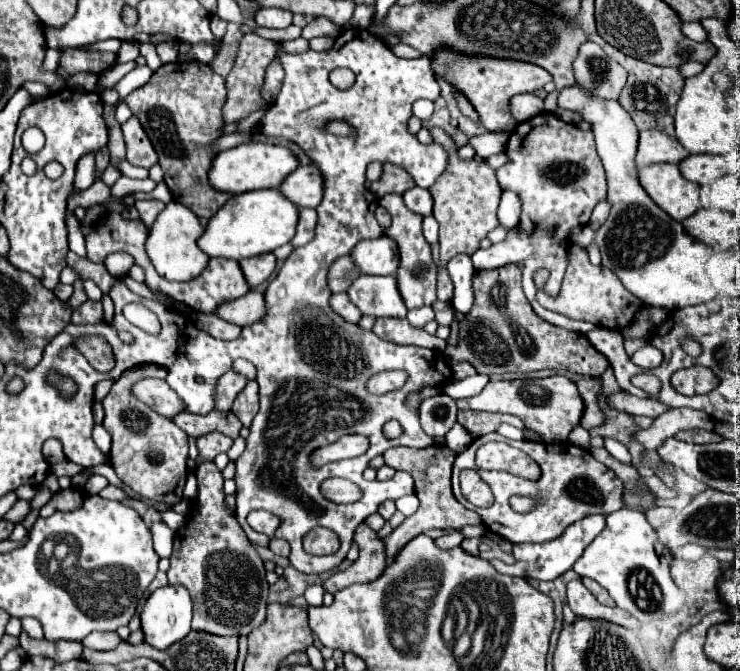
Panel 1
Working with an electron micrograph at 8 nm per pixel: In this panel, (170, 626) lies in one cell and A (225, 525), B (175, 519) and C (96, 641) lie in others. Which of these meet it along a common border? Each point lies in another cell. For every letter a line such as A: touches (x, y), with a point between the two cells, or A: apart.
A: touches (190, 598)
B: apart
C: apart

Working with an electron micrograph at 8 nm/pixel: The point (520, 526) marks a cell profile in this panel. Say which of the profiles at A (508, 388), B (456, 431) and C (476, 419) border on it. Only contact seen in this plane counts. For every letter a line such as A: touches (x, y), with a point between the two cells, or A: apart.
A: touches (553, 442)
B: touches (466, 447)
C: touches (486, 435)

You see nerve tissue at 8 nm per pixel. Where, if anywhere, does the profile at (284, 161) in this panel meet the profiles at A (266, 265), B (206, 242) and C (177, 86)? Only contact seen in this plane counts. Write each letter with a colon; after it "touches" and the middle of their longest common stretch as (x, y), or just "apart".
A: apart
B: touches (255, 190)
C: touches (209, 180)

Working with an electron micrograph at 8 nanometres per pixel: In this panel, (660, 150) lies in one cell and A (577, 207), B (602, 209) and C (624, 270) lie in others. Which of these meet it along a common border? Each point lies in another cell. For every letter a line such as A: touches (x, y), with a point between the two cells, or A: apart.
A: apart
B: apart
C: touches (637, 150)

